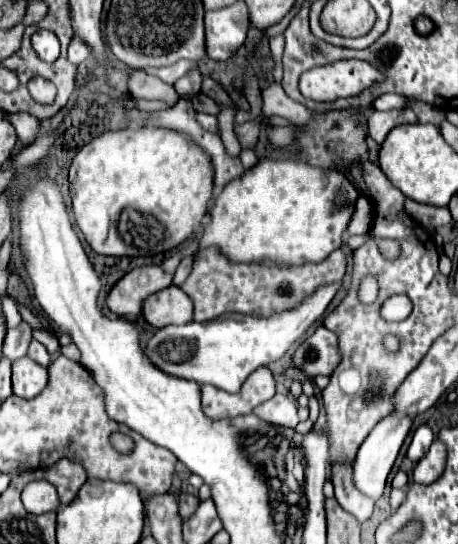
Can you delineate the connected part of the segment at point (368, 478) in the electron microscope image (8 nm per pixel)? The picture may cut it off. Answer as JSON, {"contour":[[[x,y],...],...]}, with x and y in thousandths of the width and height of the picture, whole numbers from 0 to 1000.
{"contour":[[[834,770],[812,792],[808,800],[795,807],[795,814],[786,818],[782,825],[782,836],[769,851],[773,858],[773,869],[769,869],[769,881],[773,881],[773,895],[812,914],[812,917],[830,917],[834,906],[838,906],[838,895],[843,895],[843,881],[847,881],[847,869],[869,840],[869,829],[891,800],[900,785],[900,770]]]}

